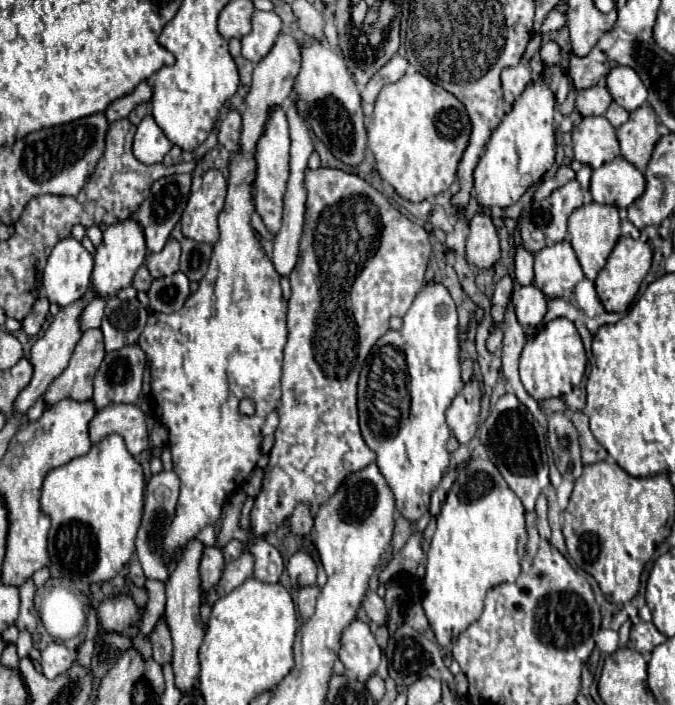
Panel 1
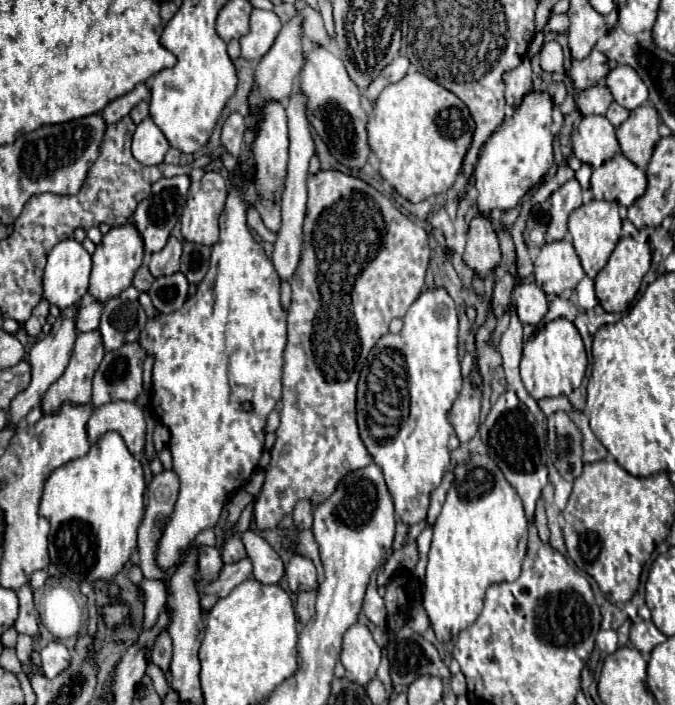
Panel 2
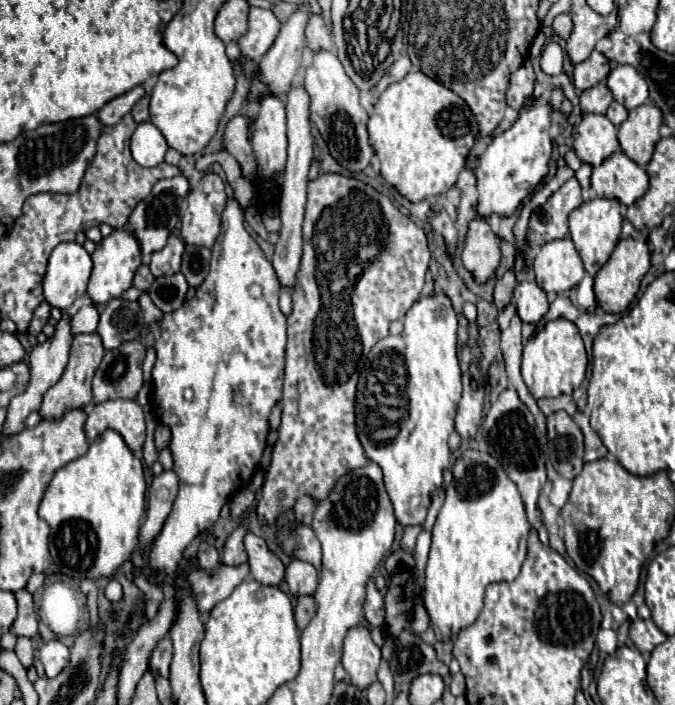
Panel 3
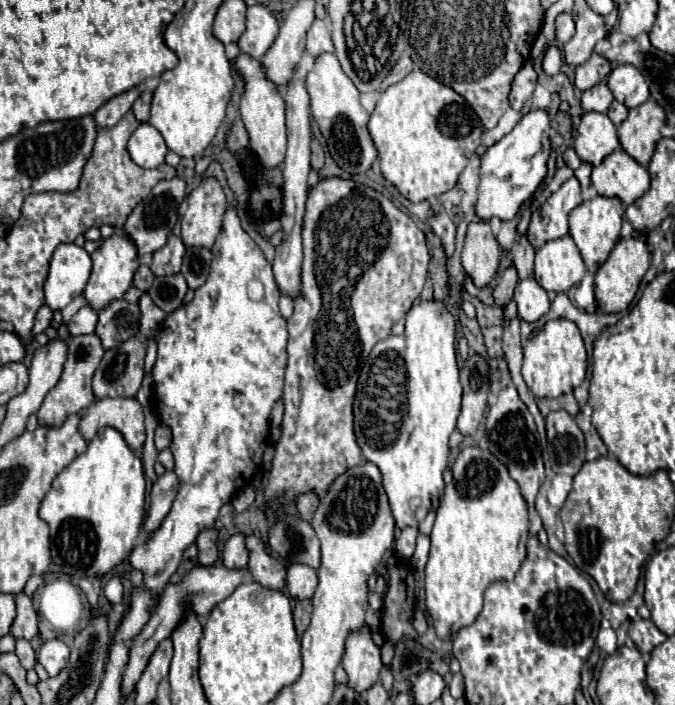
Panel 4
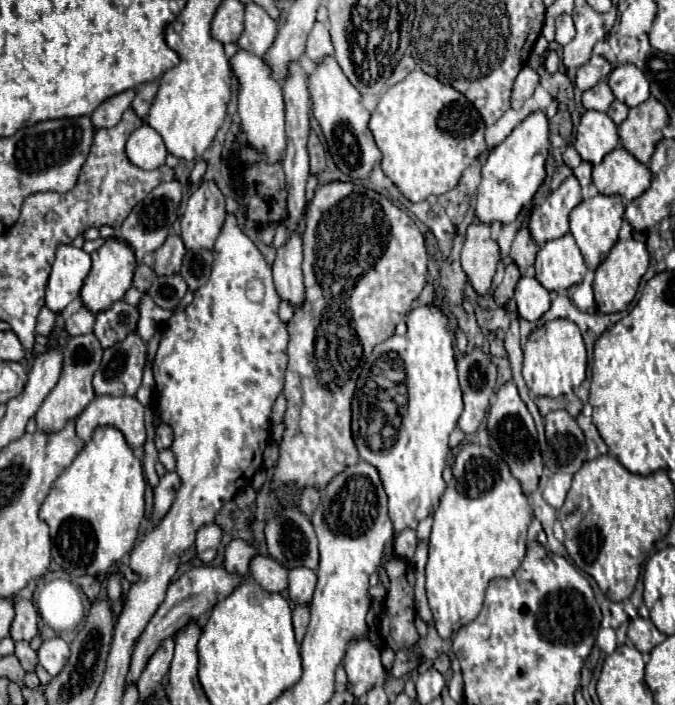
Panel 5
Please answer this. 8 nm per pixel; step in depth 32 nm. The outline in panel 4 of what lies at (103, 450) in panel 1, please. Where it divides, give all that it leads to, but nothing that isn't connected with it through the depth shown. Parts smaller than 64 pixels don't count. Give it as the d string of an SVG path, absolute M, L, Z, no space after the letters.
M114 428L100 430L70 466L52 482L40 506L40 518L50 526L52 560L68 576L104 576L122 564L132 548L144 520L146 478L142 460L134 456Z

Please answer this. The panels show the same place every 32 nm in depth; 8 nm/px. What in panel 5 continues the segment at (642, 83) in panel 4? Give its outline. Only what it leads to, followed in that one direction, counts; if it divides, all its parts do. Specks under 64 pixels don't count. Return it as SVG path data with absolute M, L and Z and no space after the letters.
M620 64L612 70L610 78L610 88L616 96L616 100L632 106L642 104L650 96L650 84L640 68L634 64Z

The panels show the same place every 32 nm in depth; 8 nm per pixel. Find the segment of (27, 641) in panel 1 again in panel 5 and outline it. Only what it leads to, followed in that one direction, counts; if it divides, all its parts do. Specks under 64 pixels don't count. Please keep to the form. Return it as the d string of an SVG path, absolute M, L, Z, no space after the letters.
M16 642L16 658L20 660L20 664L22 664L22 668L26 670L26 672L34 672L36 670L36 666L38 666L38 656L36 656L36 652L30 648L30 644L28 642Z

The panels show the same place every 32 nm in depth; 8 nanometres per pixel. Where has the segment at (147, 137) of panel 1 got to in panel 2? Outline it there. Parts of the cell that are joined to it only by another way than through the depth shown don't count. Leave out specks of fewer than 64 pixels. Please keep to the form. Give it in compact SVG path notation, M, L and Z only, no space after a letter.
M146 118L138 124L132 136L132 154L140 164L144 166L162 164L168 148L170 148L168 140L160 132L160 128L156 128L152 118Z

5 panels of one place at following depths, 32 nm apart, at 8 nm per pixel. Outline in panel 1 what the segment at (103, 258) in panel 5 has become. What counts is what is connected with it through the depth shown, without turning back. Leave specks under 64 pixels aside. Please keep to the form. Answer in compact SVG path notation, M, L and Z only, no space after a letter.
M134 218L124 220L124 224L108 226L108 230L104 232L104 240L94 254L94 270L92 270L92 282L90 282L92 292L100 298L116 296L122 288L132 284L132 276L142 266L144 256L146 256L144 234L140 232L140 224L136 224Z

